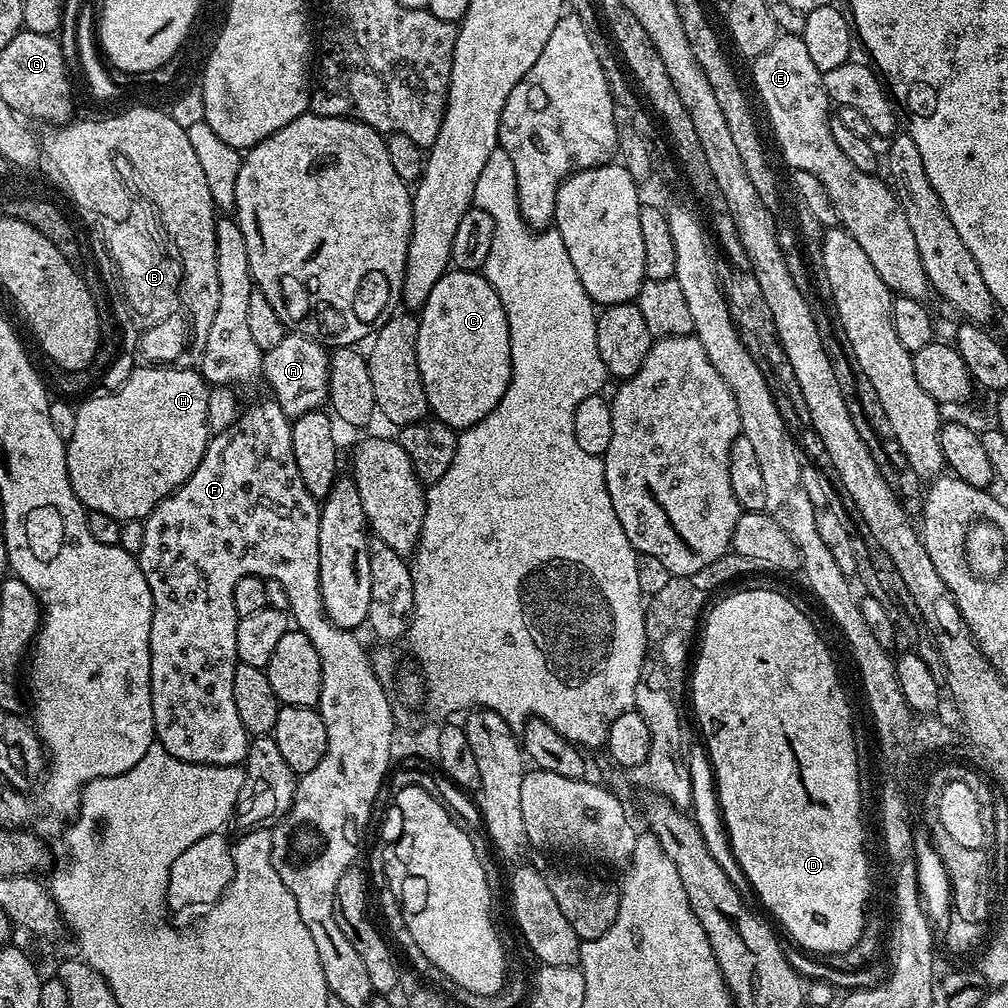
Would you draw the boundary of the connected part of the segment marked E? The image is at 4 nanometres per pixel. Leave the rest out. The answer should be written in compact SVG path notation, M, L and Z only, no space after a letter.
M777 35L770 50L755 57L751 64L756 92L768 111L768 124L776 135L776 144L780 147L785 162L789 164L789 169L809 171L818 180L836 212L837 221L858 242L858 246L866 250L866 258L870 258L874 270L878 270L878 278L886 282L886 286L893 294L927 301L930 296L930 285L926 278L926 270L922 270L922 258L918 258L918 245L914 242L914 233L910 231L910 222L906 222L906 214L902 210L900 199L883 179L879 180L879 175L858 170L858 166L854 166L854 162L850 162L846 154L842 154L838 142L834 142L830 101L824 89L824 77L818 66L814 66L810 53L806 51L803 35Z

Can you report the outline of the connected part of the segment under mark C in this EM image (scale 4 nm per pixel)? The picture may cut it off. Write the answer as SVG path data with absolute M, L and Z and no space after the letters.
M449 270L434 282L434 290L430 290L430 298L426 298L424 307L419 309L418 319L416 353L429 413L457 430L482 422L482 418L502 402L502 394L506 394L512 377L510 326L506 310L502 310L502 298L498 298L494 286L480 272Z

